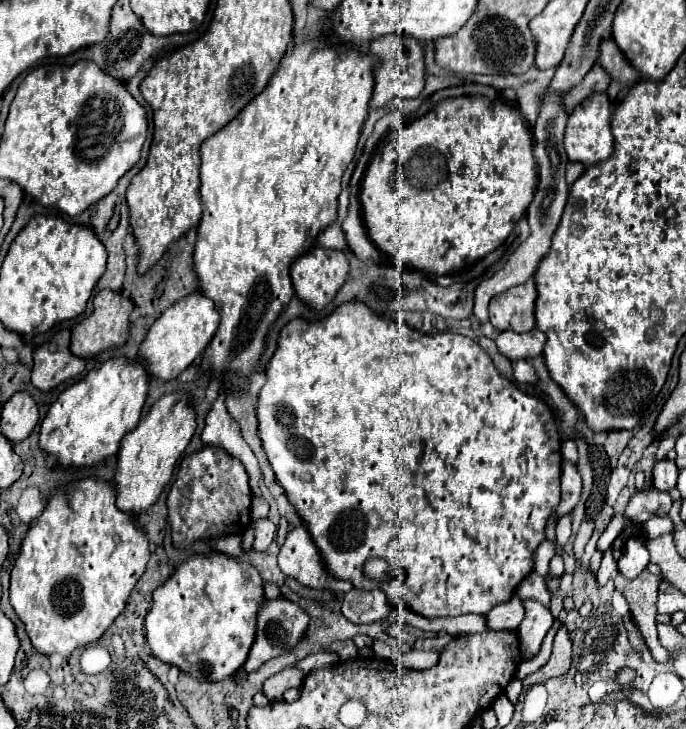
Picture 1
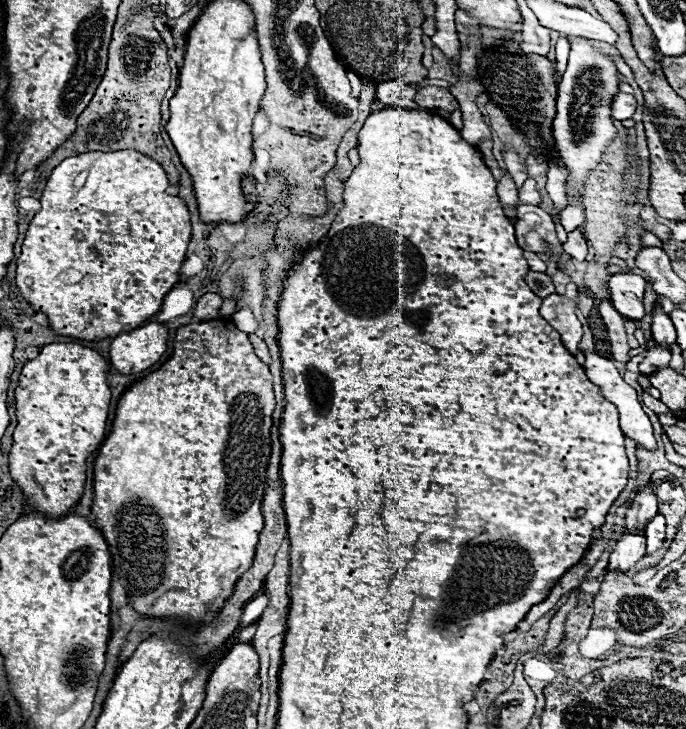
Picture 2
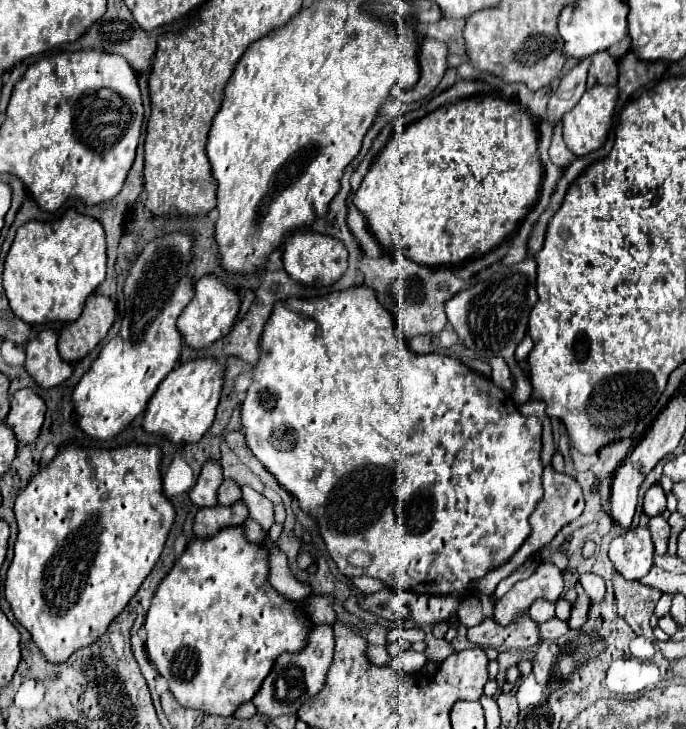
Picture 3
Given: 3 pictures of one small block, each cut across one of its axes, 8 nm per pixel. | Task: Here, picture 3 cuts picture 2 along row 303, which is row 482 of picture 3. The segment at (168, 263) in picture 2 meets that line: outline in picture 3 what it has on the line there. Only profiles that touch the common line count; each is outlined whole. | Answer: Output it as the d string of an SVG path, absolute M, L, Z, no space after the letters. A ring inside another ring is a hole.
M136 442L126 444L124 448L82 448L80 444L68 444L62 446L62 450L54 456L52 462L40 464L40 470L30 478L28 486L18 492L16 504L14 504L14 514L18 520L18 538L14 544L14 558L6 574L6 586L4 586L4 596L16 616L16 620L30 632L34 644L40 648L40 652L46 656L48 662L60 664L68 660L72 652L78 648L94 644L108 628L108 624L128 606L130 598L136 594L144 578L150 574L154 568L156 560L160 558L160 552L164 548L164 542L172 530L176 510L172 502L164 496L162 490L162 474L160 474L160 462L162 462L162 448L160 446L142 446Z

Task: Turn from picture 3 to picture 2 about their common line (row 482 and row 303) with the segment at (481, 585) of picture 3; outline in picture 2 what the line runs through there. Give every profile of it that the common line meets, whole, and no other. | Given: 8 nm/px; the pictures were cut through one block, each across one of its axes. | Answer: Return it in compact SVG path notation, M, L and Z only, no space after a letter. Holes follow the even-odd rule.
M574 283L566 286L564 294L546 296L540 308L544 320L560 332L564 346L572 354L578 352L578 342L582 338L582 324L576 318L576 308L578 308L578 289Z

